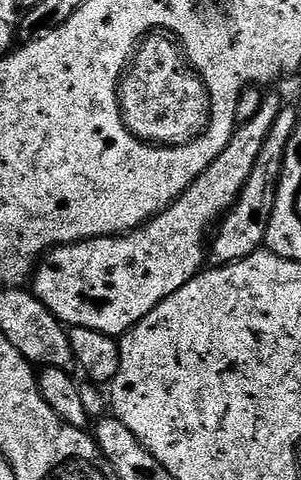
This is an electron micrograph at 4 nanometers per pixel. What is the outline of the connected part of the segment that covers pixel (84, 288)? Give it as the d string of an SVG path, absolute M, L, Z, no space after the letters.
M266 95L259 106L259 112L251 118L251 122L238 124L227 150L219 154L219 158L172 206L142 224L140 228L134 228L132 232L119 236L100 236L94 240L80 240L77 244L66 244L52 249L53 268L36 269L35 294L70 329L99 330L99 334L120 338L137 327L137 323L147 314L151 314L151 310L155 310L159 302L171 298L175 290L191 282L202 271L201 256L203 260L207 252L207 237L218 223L219 217L228 212L239 198L247 178L251 178L251 170L255 170L255 162L259 162L259 150L263 150L263 142L267 142L267 134L271 134L271 126L275 126L275 118L279 118L282 107L283 101L279 97Z

